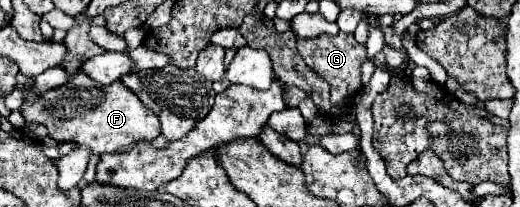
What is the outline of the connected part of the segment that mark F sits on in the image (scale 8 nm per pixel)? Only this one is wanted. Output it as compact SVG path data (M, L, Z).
M79 73L71 83L47 91L47 95L37 97L33 87L25 91L25 101L21 107L25 121L41 123L49 129L49 135L55 141L73 141L79 145L87 145L95 155L115 153L119 147L137 143L137 141L153 141L161 135L157 115L147 109L141 99L127 89L121 81L103 87L95 83L91 77Z

